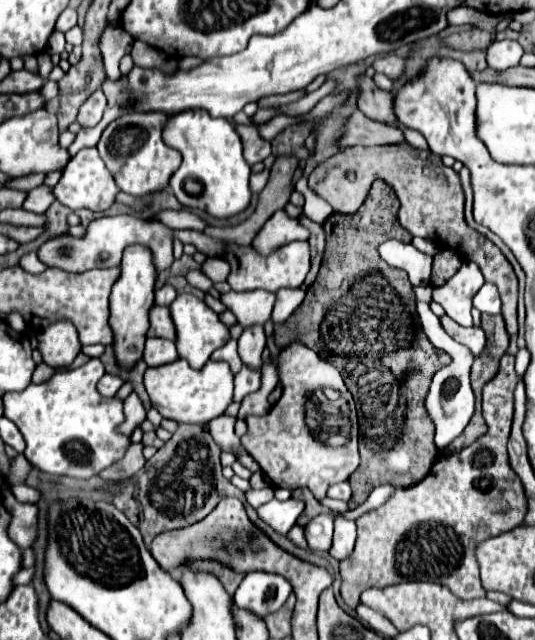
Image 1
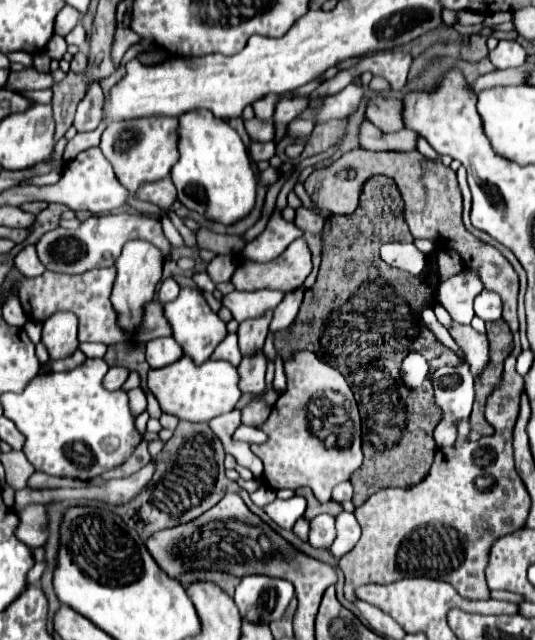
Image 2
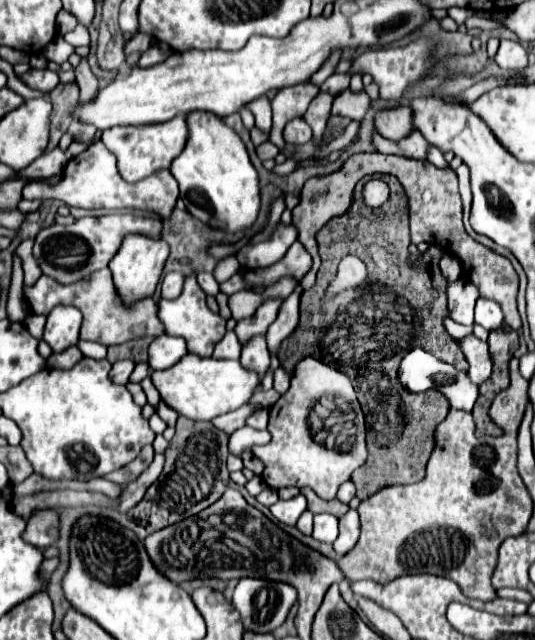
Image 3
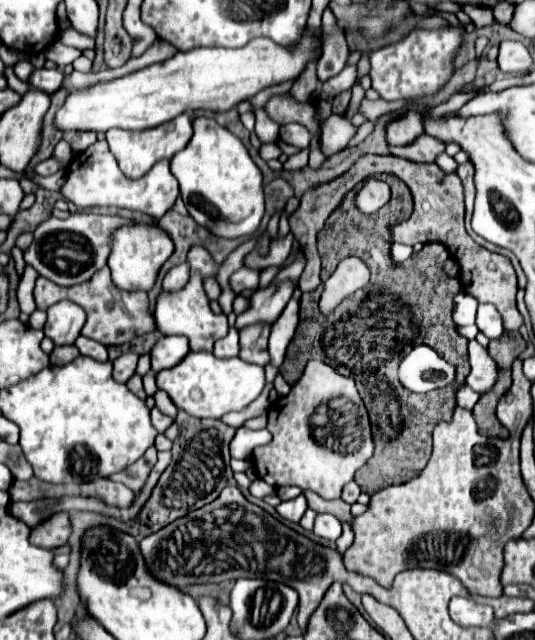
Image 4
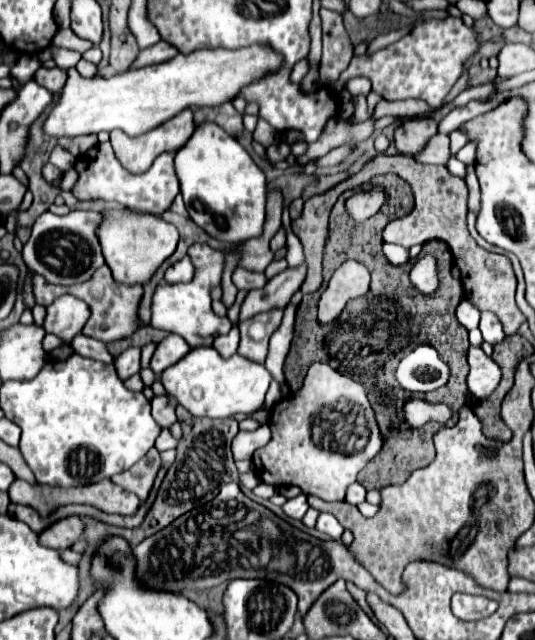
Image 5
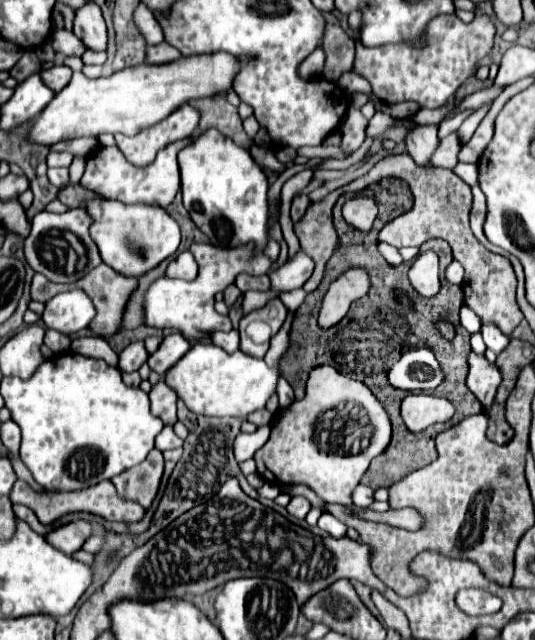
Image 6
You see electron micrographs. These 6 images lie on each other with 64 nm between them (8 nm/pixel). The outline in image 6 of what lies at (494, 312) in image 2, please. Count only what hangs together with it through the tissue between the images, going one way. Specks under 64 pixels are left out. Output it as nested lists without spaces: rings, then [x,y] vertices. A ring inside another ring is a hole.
[[[482,322],[482,330],[480,332],[484,336],[486,346],[490,350],[494,350],[496,354],[502,352],[508,346],[508,342],[510,342],[510,338],[506,334],[502,334],[500,328],[496,328],[496,324],[492,324],[492,322]]]

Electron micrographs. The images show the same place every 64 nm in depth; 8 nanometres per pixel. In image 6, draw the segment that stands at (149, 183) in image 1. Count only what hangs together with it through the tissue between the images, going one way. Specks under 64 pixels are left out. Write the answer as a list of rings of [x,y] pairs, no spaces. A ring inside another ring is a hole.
[[[184,104],[168,118],[154,124],[152,128],[146,128],[132,138],[124,134],[114,134],[114,140],[118,150],[126,156],[126,160],[142,168],[152,164],[158,150],[166,148],[176,140],[192,136],[198,128],[198,120],[200,120],[198,112],[190,104]]]

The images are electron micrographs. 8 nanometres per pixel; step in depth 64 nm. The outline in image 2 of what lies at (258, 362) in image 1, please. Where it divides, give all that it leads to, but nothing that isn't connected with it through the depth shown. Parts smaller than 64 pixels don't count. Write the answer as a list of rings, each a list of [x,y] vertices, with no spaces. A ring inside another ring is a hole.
[[[268,312],[264,318],[246,320],[240,324],[238,340],[240,340],[242,356],[252,356],[252,352],[262,352],[270,320],[272,320],[272,312]]]

